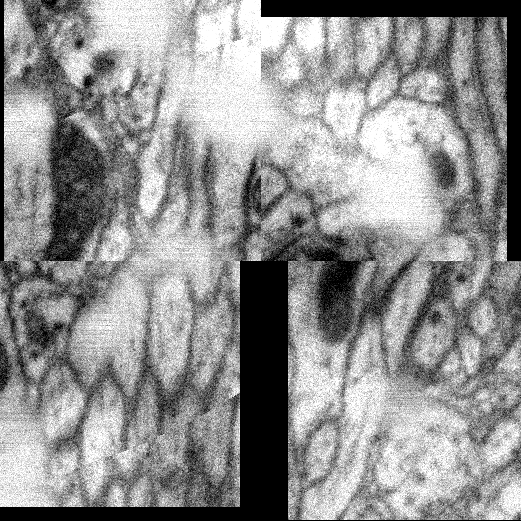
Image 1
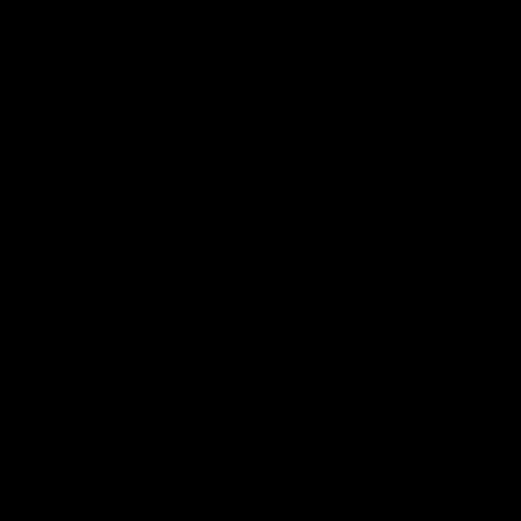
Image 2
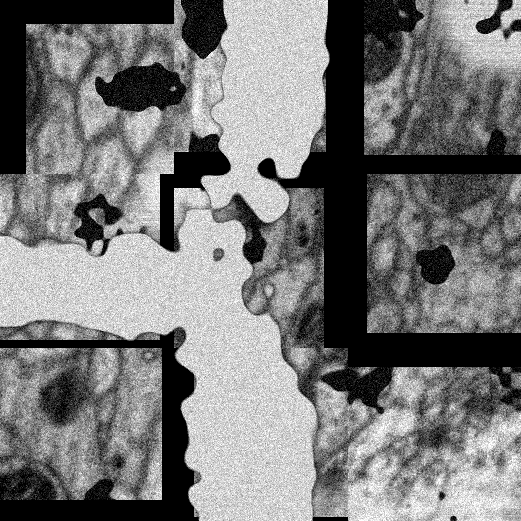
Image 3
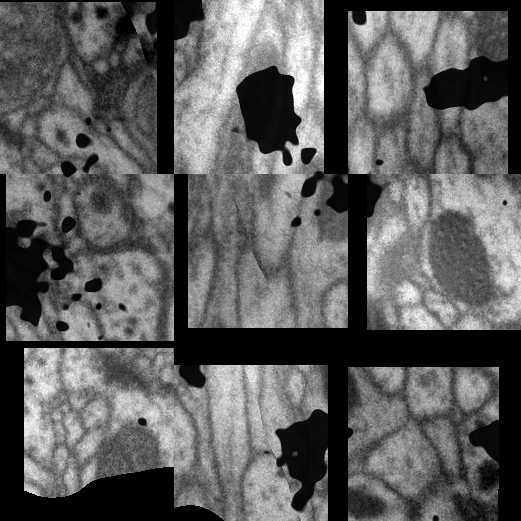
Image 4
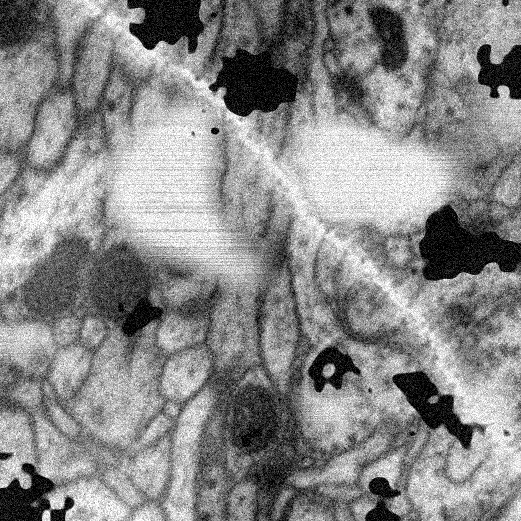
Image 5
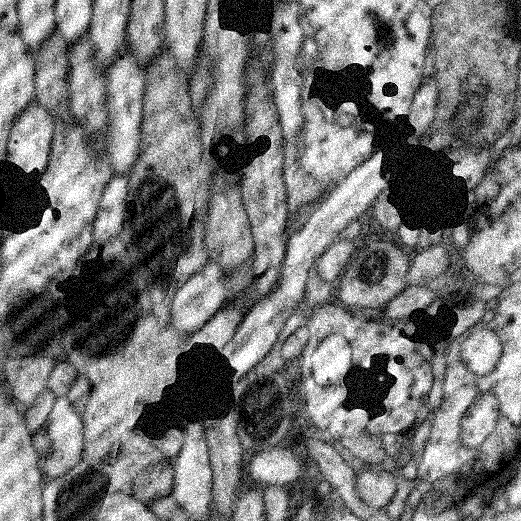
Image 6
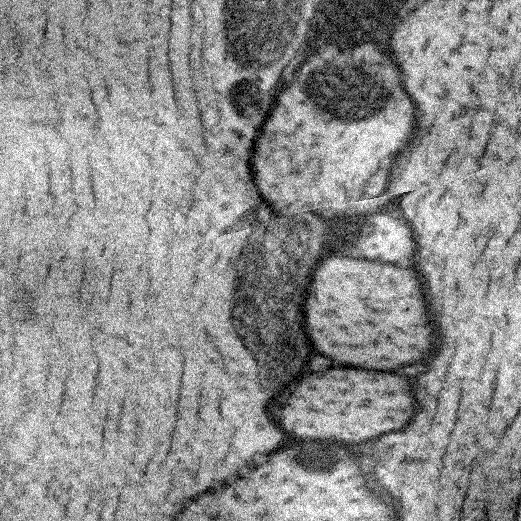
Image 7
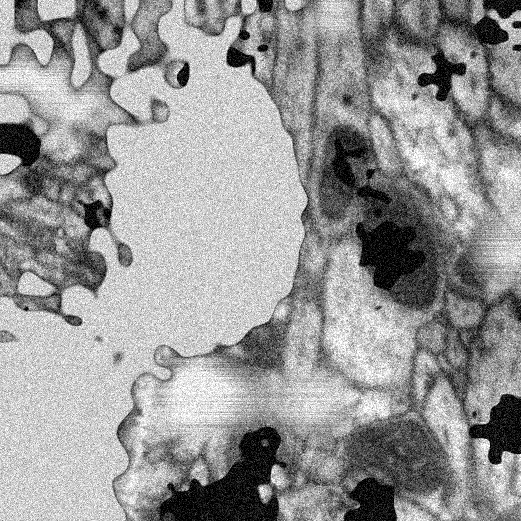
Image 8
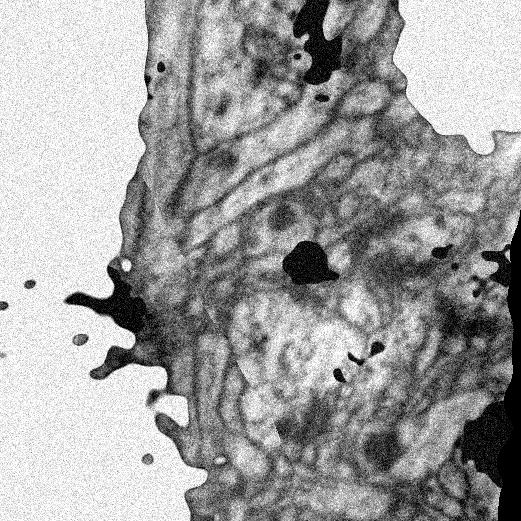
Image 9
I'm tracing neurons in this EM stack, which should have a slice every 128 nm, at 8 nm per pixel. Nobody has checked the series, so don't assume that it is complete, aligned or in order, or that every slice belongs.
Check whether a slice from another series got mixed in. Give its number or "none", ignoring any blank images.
7

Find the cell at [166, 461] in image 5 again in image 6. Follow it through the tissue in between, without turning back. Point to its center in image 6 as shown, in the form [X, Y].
[155, 481]

